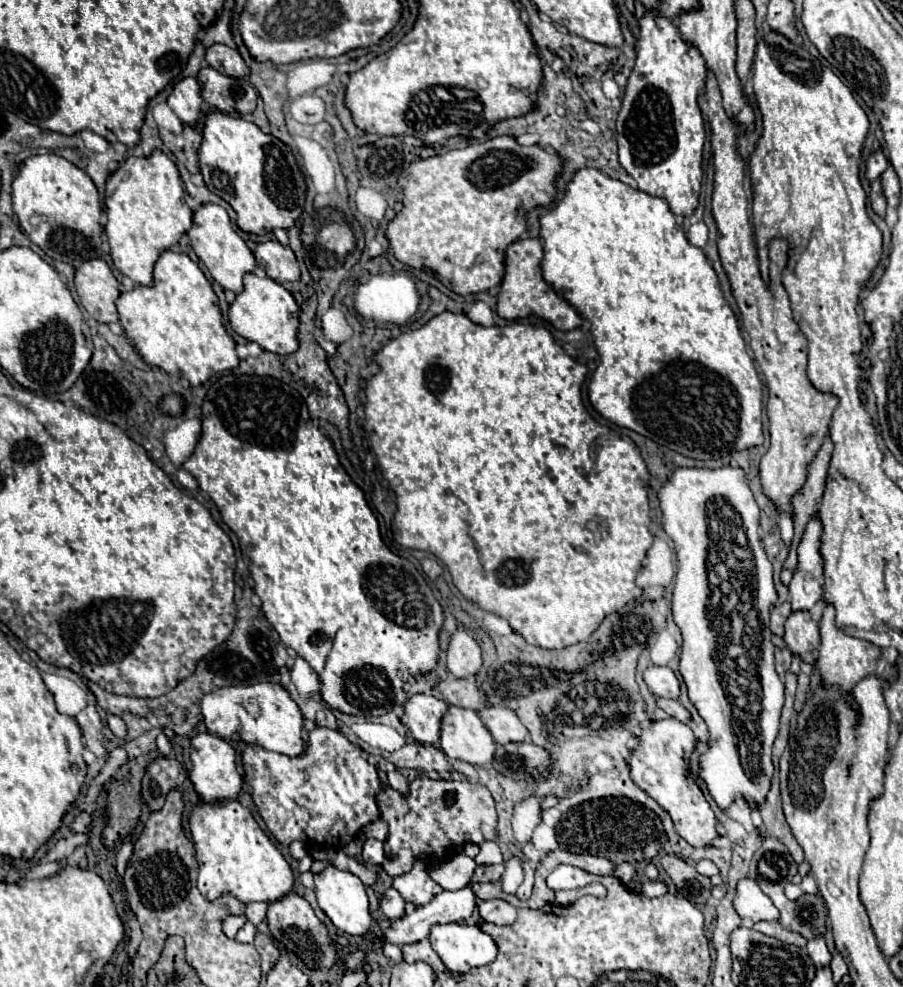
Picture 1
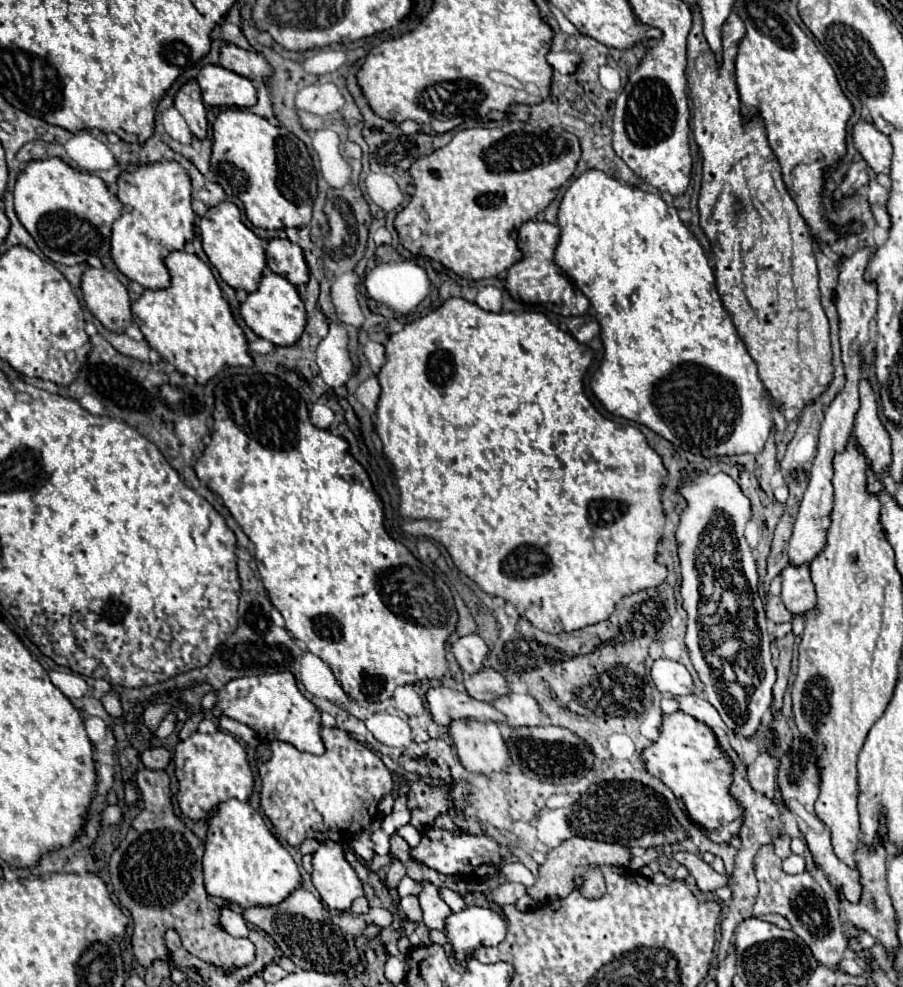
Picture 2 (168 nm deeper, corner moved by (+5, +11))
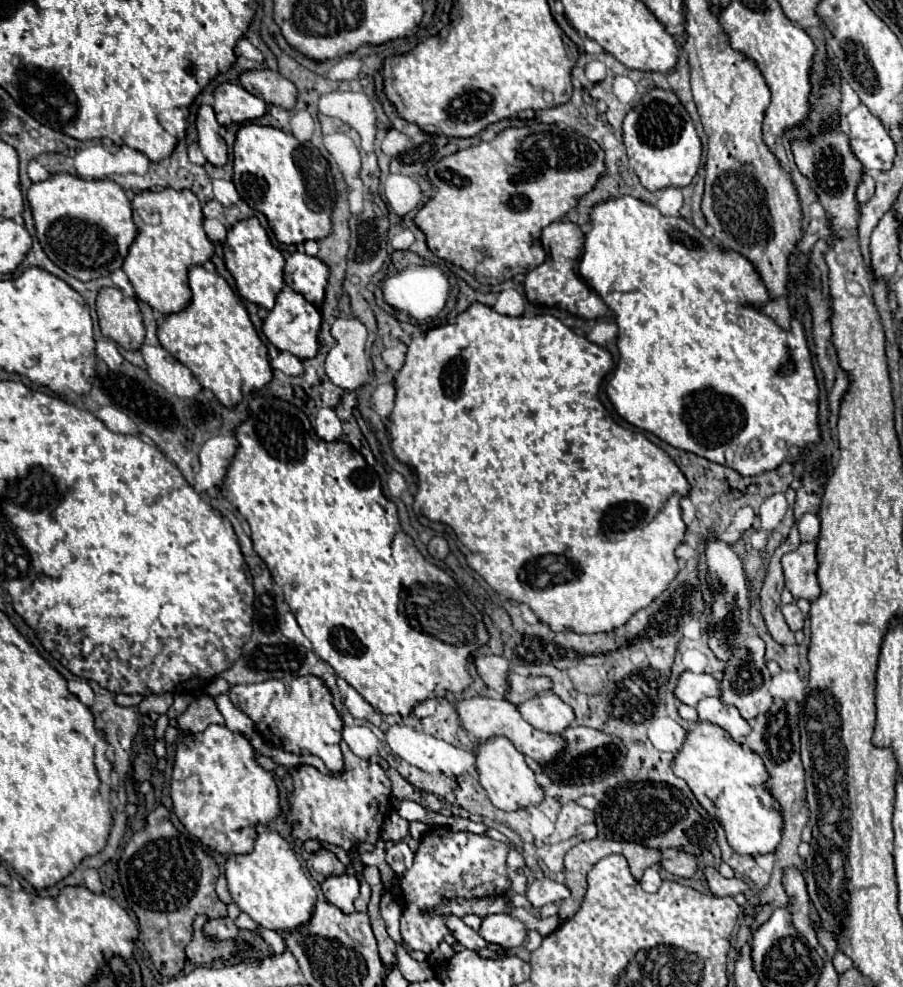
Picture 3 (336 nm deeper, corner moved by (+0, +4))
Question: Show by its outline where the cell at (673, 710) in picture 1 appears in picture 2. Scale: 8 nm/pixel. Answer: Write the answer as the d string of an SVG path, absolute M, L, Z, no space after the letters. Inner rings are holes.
M689 694L689 696L679 696L677 702L679 702L681 710L687 712L687 714L691 714L693 718L705 722L705 724L711 726L711 728L721 728L721 730L725 730L727 734L731 734L731 730L729 730L729 728L725 726L725 722L721 720L719 712L717 712L705 698L701 698L701 696L697 696L697 694Z

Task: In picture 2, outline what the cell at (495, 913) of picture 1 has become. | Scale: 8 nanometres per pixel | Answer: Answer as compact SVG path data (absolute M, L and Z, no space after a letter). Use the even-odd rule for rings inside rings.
M501 884L497 890L489 894L489 900L497 902L499 906L505 906L505 904L513 904L525 894L527 894L527 886L523 884Z

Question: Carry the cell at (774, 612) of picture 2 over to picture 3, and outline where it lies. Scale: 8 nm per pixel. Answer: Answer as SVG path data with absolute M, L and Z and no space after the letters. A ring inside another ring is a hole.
M796 603L782 605L782 615L784 615L784 619L786 619L786 623L788 623L788 627L790 627L792 631L802 629L802 625L804 625L804 617L802 617L800 609L796 607Z

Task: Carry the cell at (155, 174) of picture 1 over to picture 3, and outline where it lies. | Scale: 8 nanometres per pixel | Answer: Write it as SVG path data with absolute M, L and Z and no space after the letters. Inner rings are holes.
M172 187L162 191L140 191L132 199L132 219L138 233L122 269L128 275L136 297L162 315L184 309L190 301L188 269L192 265L202 265L214 253L214 247L202 229L204 215L198 197L190 189L176 191Z

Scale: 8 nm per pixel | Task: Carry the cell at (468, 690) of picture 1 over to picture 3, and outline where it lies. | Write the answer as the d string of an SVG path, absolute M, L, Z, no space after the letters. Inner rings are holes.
M518 673L508 675L508 691L504 693L504 699L518 705L526 699L532 699L538 693L544 693L552 687L552 681L548 677L522 677Z

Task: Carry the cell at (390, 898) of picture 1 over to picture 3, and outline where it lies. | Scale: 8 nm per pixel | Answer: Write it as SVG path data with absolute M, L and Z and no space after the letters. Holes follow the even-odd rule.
M400 841L400 843L394 843L388 851L386 851L386 863L394 869L394 873L398 875L398 877L402 877L406 871L408 871L408 867L412 867L412 851L408 849L408 845L404 843L404 841Z

